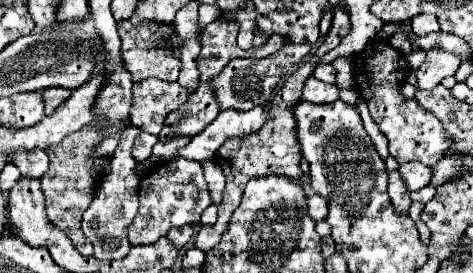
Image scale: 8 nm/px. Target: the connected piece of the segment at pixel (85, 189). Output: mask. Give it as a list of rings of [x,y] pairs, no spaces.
[[[86,126],[84,130],[64,138],[60,144],[48,148],[48,158],[50,158],[50,168],[48,172],[42,176],[42,192],[46,198],[46,212],[48,212],[48,220],[52,224],[56,224],[58,228],[62,228],[68,238],[72,240],[72,244],[76,246],[76,250],[84,256],[92,256],[94,248],[92,244],[86,240],[80,222],[82,222],[82,214],[84,210],[90,206],[90,200],[94,200],[94,186],[100,180],[100,158],[90,158],[90,152],[94,146],[98,146],[102,142],[102,128],[96,126]]]

